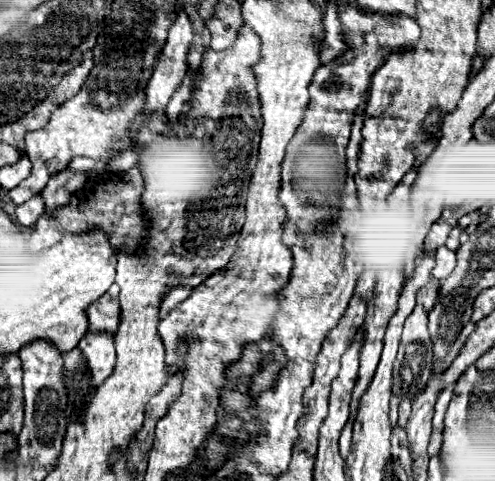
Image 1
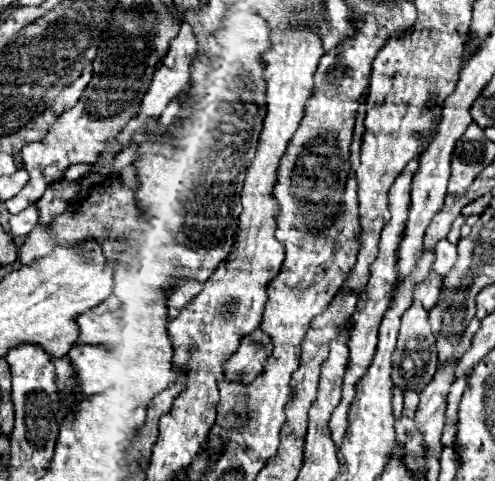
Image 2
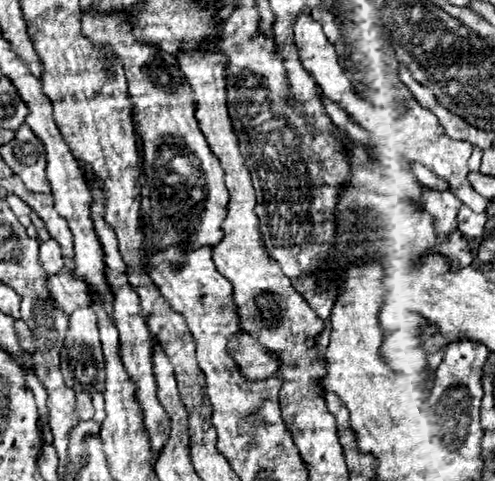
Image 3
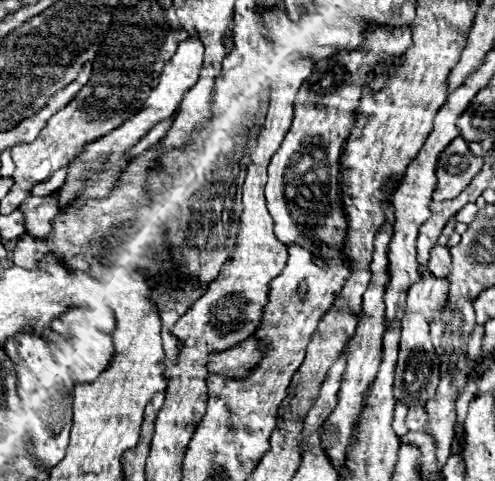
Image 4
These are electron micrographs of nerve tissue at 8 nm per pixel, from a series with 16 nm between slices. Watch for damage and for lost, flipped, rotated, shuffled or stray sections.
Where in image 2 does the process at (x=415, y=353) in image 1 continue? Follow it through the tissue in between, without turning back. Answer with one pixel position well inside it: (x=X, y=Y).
(x=415, y=360)

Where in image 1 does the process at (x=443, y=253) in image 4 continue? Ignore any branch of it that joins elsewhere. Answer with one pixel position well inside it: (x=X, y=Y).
(x=446, y=261)

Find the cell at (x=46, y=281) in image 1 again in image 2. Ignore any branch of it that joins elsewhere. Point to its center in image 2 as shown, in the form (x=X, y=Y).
(x=37, y=304)

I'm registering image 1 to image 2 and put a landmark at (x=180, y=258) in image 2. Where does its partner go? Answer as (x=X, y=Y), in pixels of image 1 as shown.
(x=174, y=265)

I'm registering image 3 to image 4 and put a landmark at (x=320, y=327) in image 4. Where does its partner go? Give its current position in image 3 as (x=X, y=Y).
(x=184, y=328)

